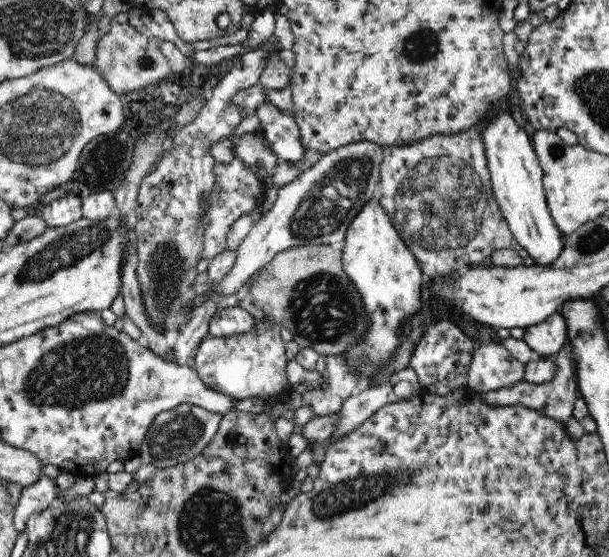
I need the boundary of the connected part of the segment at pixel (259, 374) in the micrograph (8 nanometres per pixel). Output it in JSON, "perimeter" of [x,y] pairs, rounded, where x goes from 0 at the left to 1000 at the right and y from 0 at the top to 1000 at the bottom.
{"perimeter":[[[433,560],[432,571],[417,571],[417,587],[407,598],[365,607],[342,601],[332,609],[317,639],[317,661],[342,695],[388,718],[440,715],[475,700],[468,621],[458,585],[445,573],[445,566]]]}

